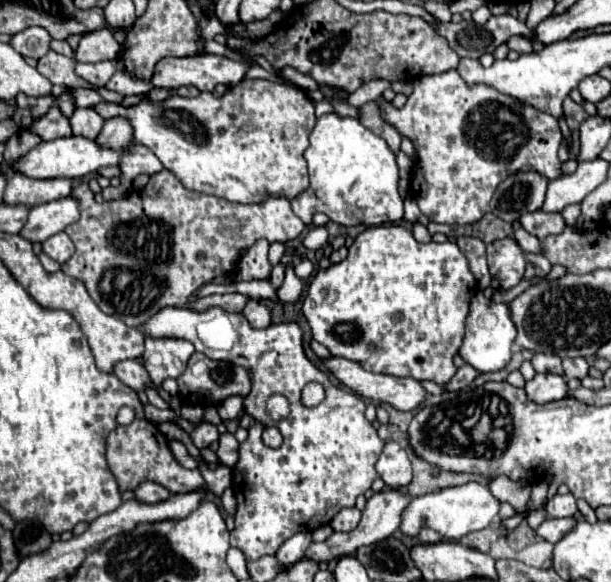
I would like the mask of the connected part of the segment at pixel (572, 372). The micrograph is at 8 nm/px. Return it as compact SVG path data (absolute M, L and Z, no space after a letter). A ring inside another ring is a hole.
M565 358L563 360L563 370L565 370L565 378L585 378L589 374L589 360L587 358Z

